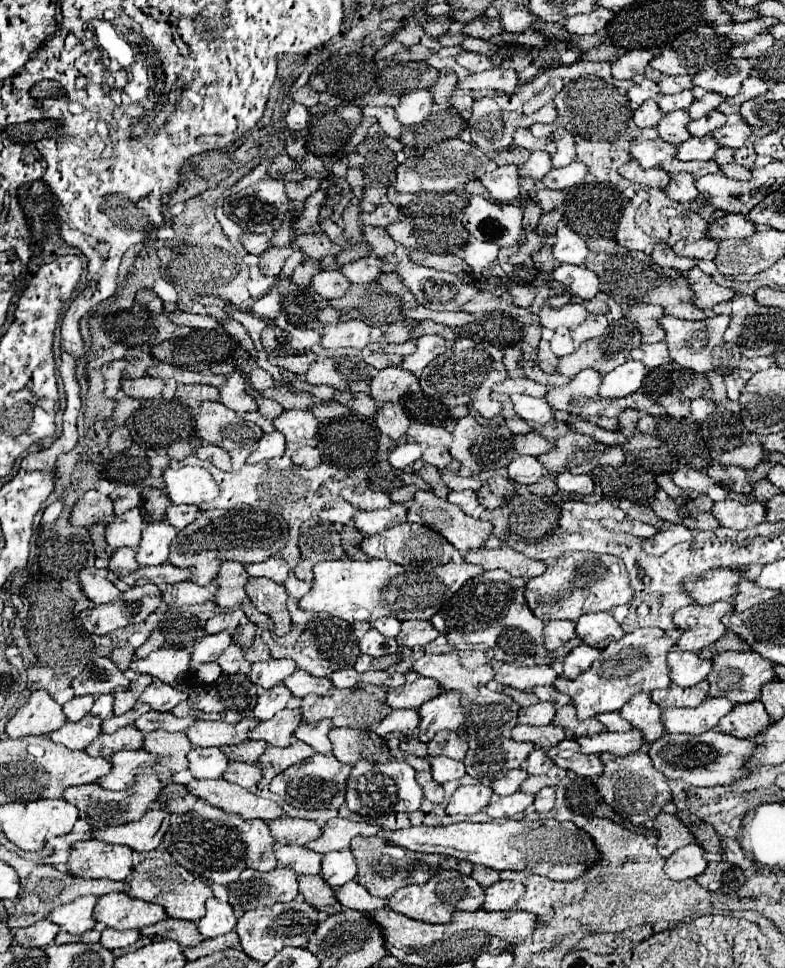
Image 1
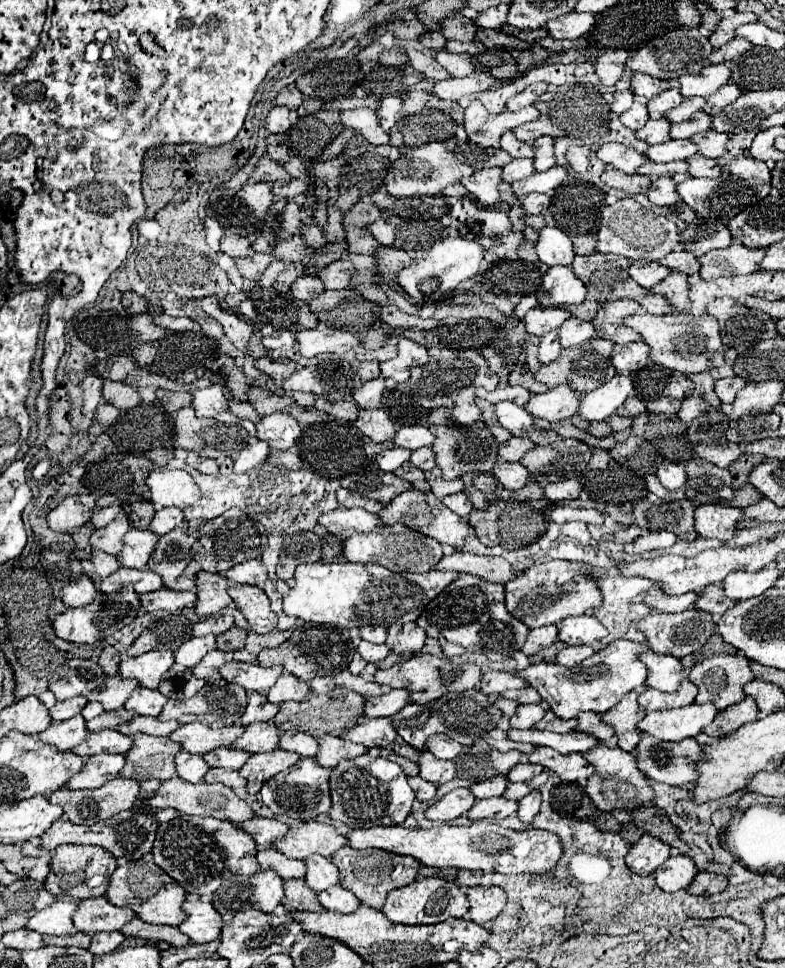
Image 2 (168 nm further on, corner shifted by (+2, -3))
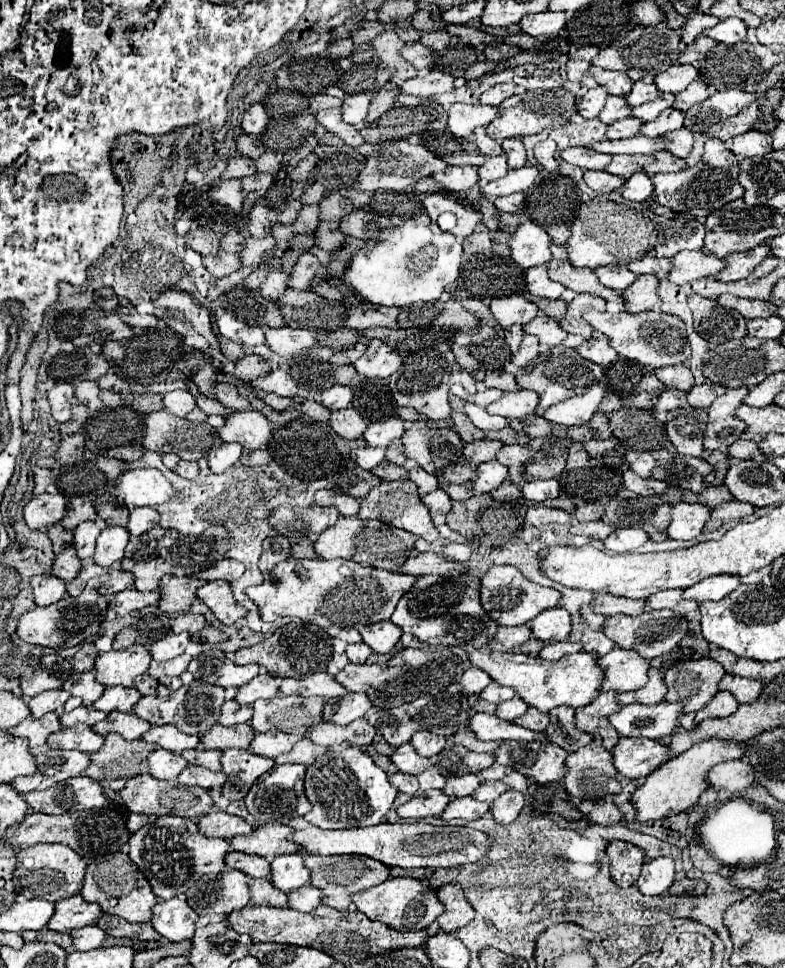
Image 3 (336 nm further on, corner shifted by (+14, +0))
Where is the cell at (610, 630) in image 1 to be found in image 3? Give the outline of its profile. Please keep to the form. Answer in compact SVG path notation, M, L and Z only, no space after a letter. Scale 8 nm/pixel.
M549 608L541 614L537 614L531 624L533 636L543 642L557 642L567 640L571 632L571 616L563 608Z

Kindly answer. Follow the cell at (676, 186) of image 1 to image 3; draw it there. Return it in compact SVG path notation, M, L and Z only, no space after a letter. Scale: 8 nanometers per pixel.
M635 172L631 178L625 180L619 192L629 202L643 202L653 194L653 182L645 172Z

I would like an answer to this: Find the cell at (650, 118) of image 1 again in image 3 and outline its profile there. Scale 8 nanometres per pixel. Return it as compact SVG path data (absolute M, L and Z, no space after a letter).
M607 96L603 110L599 112L599 120L603 124L611 124L617 118L627 118L631 114L631 108L625 104L625 98L621 96Z

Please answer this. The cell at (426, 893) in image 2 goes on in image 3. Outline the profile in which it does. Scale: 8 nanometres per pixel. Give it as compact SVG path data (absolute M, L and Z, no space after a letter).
M415 878L385 880L379 886L373 886L369 890L357 892L355 896L351 896L351 902L367 918L383 922L383 924L387 924L387 926L391 926L391 928L395 928L399 932L423 930L425 926L429 926L443 912L443 906L437 900L437 896L427 886L423 886L419 880L415 880Z

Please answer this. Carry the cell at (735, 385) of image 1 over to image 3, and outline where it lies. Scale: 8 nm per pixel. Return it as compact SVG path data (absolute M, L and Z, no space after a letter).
M701 384L701 386L693 386L689 390L687 402L689 402L689 406L695 406L695 408L707 408L721 394L725 394L725 388L723 386Z

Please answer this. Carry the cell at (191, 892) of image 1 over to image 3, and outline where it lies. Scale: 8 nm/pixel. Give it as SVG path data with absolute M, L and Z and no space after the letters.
M123 852L105 856L105 860L93 860L93 864L87 864L81 898L87 902L97 902L105 914L125 918L127 922L149 922L153 914L151 908L157 902L149 882L137 870L131 858Z

